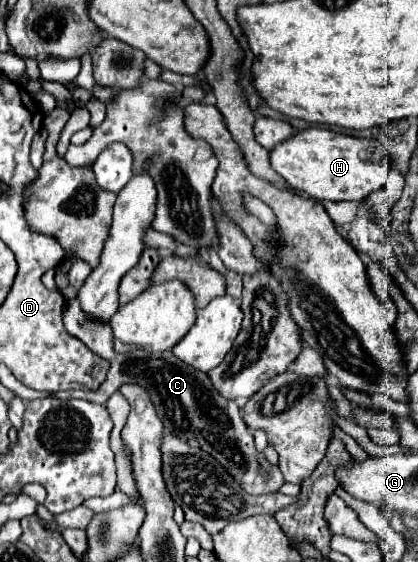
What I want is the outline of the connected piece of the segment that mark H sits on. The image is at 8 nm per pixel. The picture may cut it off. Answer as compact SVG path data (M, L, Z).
M257 117L255 139L265 149L271 151L271 167L297 191L305 191L305 195L321 201L363 201L369 193L385 185L389 173L389 159L383 153L383 147L377 139L359 139L343 133L335 133L323 127L309 127L303 131L295 131L293 139L291 125L281 119Z

